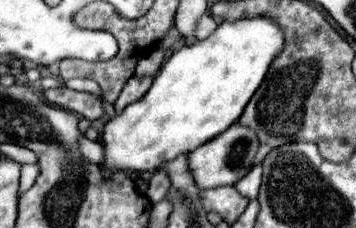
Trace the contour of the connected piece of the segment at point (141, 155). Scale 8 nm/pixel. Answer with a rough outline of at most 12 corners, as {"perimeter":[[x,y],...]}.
{"perimeter":[[221,22],[103,128],[105,176],[225,132],[283,30]]}

